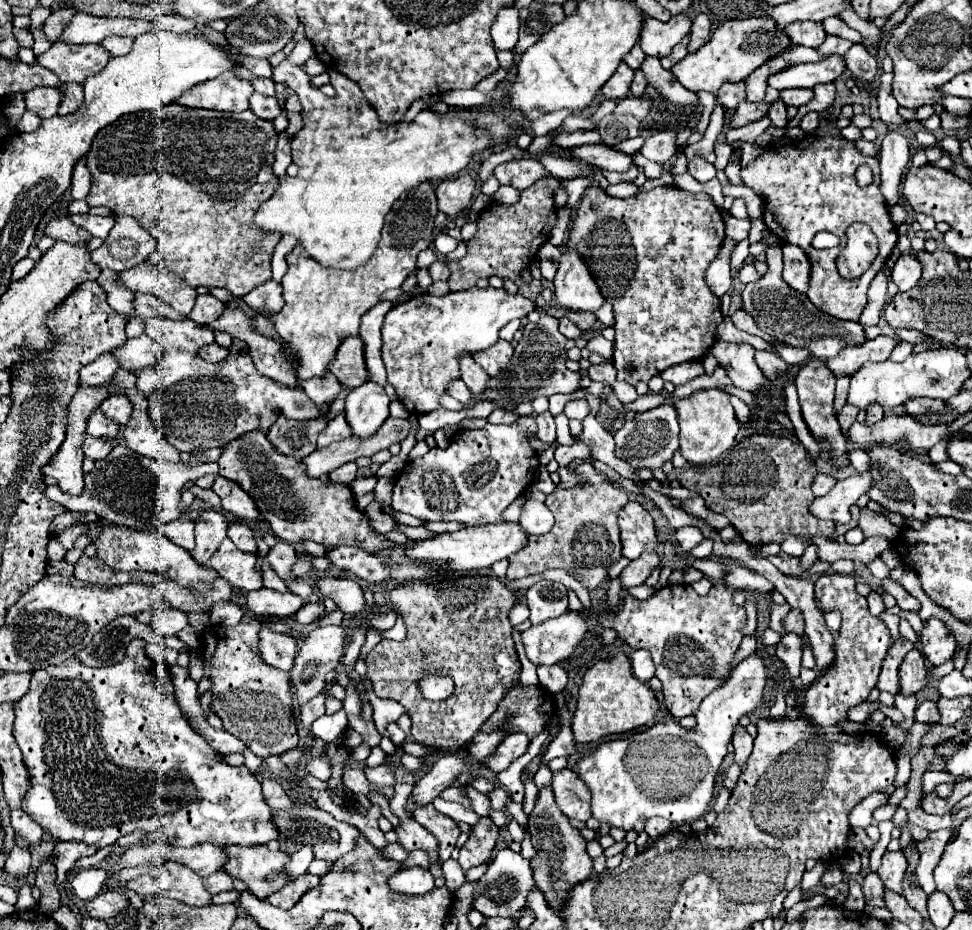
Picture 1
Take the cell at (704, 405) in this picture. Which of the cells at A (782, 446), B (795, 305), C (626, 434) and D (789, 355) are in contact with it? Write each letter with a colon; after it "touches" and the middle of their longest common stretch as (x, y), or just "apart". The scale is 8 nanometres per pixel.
A: touches (718, 461)
B: apart
C: touches (678, 422)
D: apart

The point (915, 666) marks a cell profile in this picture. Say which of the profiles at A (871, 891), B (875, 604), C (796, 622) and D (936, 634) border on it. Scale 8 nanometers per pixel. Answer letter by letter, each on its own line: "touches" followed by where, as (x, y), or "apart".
A: apart
B: apart
C: apart
D: touches (923, 655)

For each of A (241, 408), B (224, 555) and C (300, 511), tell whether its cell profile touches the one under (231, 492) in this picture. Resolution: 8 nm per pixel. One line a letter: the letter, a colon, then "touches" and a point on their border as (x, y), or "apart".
A: apart
B: apart
C: touches (244, 490)

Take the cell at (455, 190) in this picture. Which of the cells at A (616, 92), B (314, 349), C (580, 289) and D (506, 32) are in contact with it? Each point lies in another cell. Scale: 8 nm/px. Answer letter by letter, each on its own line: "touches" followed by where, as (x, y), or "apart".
A: apart
B: touches (436, 197)
C: apart
D: apart

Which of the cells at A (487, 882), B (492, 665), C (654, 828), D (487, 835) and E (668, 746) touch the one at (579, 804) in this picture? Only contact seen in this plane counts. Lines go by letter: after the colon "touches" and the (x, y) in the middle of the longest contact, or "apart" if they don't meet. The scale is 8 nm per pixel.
A: apart
B: apart
C: apart
D: apart
E: touches (588, 792)

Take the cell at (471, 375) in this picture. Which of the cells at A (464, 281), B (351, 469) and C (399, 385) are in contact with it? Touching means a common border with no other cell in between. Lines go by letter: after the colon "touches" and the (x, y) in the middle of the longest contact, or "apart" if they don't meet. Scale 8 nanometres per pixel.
A: apart
B: apart
C: touches (459, 363)

